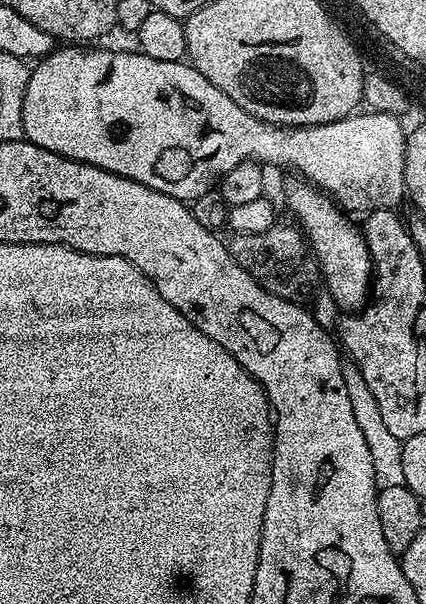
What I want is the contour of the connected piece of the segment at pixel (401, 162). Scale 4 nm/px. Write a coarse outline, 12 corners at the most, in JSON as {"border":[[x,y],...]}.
{"border":[[59,46],[23,135],[190,202],[292,168],[344,212],[407,196],[400,117],[264,124],[183,60]]}

